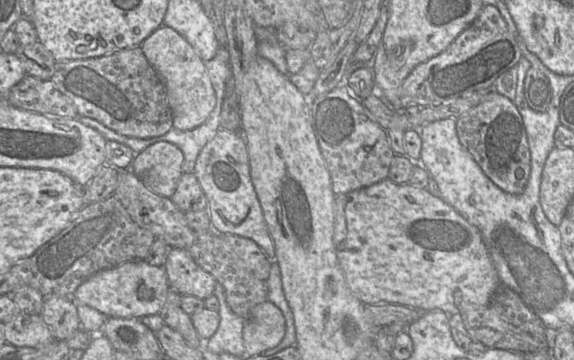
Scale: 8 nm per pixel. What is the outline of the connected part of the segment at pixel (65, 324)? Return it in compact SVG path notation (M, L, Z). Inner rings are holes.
M45 297L41 316L55 339L67 339L81 328L77 303L72 297Z

